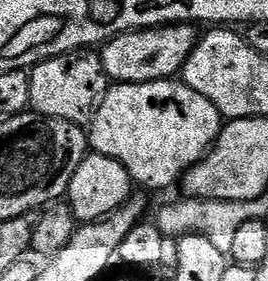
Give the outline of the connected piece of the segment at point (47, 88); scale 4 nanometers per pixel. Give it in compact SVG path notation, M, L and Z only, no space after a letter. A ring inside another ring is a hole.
M94 49L70 51L66 55L45 59L43 63L29 68L28 74L30 107L33 114L43 115L49 119L81 124L93 116L94 108L108 90L101 54Z

